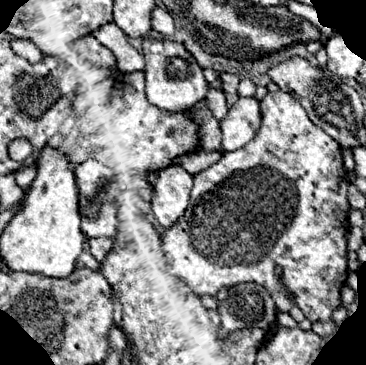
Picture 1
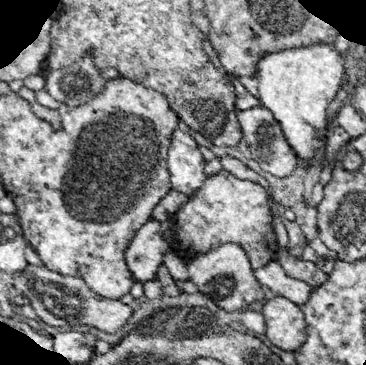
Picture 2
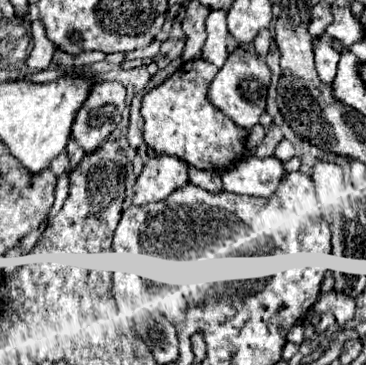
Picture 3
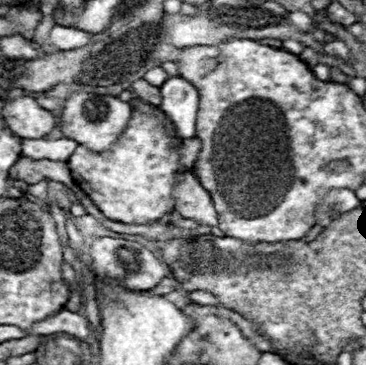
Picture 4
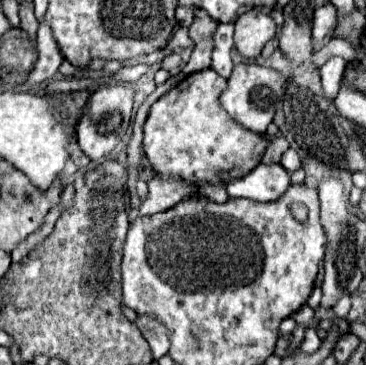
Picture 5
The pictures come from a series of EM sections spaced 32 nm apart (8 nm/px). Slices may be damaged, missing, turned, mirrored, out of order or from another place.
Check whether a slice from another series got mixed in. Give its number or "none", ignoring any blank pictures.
none

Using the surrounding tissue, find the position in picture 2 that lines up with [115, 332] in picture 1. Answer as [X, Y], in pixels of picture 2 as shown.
[199, 23]

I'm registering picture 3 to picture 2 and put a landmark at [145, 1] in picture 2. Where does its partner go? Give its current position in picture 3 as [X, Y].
[37, 317]

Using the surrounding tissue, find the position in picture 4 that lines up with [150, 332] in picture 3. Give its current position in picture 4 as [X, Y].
[327, 216]

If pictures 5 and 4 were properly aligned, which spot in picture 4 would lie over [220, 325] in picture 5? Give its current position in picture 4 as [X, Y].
[324, 140]

